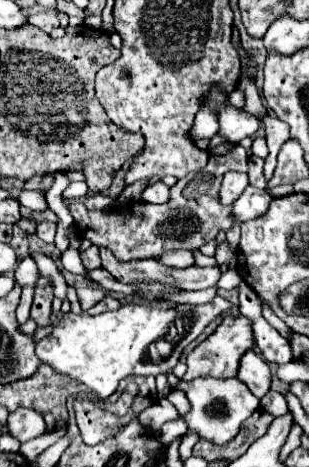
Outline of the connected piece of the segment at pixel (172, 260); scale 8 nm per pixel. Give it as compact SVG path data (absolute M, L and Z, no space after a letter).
M174 249L174 251L166 251L162 257L154 257L156 261L162 261L166 263L168 267L192 267L194 263L194 257L190 251L186 249Z

